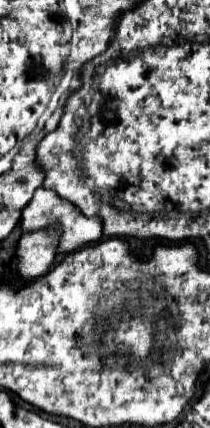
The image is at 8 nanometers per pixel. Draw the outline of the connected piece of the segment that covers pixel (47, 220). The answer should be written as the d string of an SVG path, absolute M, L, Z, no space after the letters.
M40 186L32 200L28 202L26 210L22 212L22 232L28 232L28 230L40 230L52 222L58 222L62 226L62 238L60 238L60 244L58 244L58 252L70 252L70 250L76 250L84 244L90 244L90 242L96 242L102 238L102 220L100 218L86 218L78 206L74 206L72 202L64 200L64 198L58 198L58 194L54 194L54 190L46 190L44 186Z

